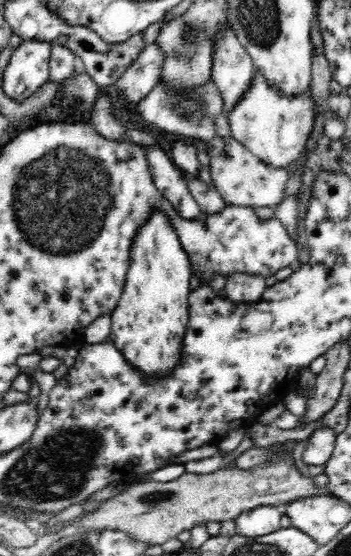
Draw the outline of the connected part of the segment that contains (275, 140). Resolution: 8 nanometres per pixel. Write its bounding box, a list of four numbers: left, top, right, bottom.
[228,73,317,168]

